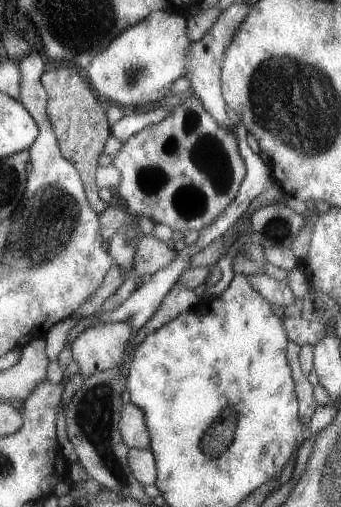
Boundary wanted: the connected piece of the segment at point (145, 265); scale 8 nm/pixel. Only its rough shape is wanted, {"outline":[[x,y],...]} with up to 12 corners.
{"outline":[[140,234],[132,275],[146,278],[175,258],[171,243]]}

